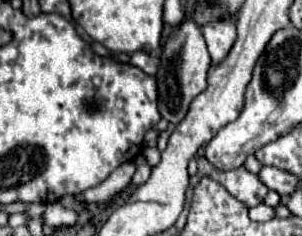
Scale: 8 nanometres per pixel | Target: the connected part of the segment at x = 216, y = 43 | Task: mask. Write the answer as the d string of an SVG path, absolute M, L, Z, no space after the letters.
M220 21L220 23L210 23L202 29L204 39L206 39L206 47L210 51L212 57L212 65L218 65L220 61L224 61L224 57L228 55L228 49L232 49L234 39L236 39L236 21Z

